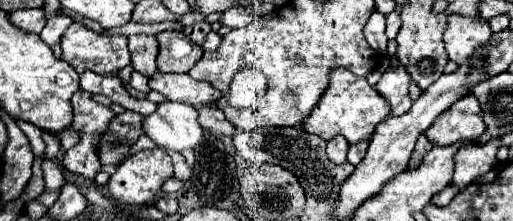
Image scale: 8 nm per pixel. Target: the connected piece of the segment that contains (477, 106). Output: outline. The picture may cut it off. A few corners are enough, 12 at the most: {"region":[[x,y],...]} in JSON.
{"region":[[469,93],[425,131],[435,145],[477,139],[487,125]]}

